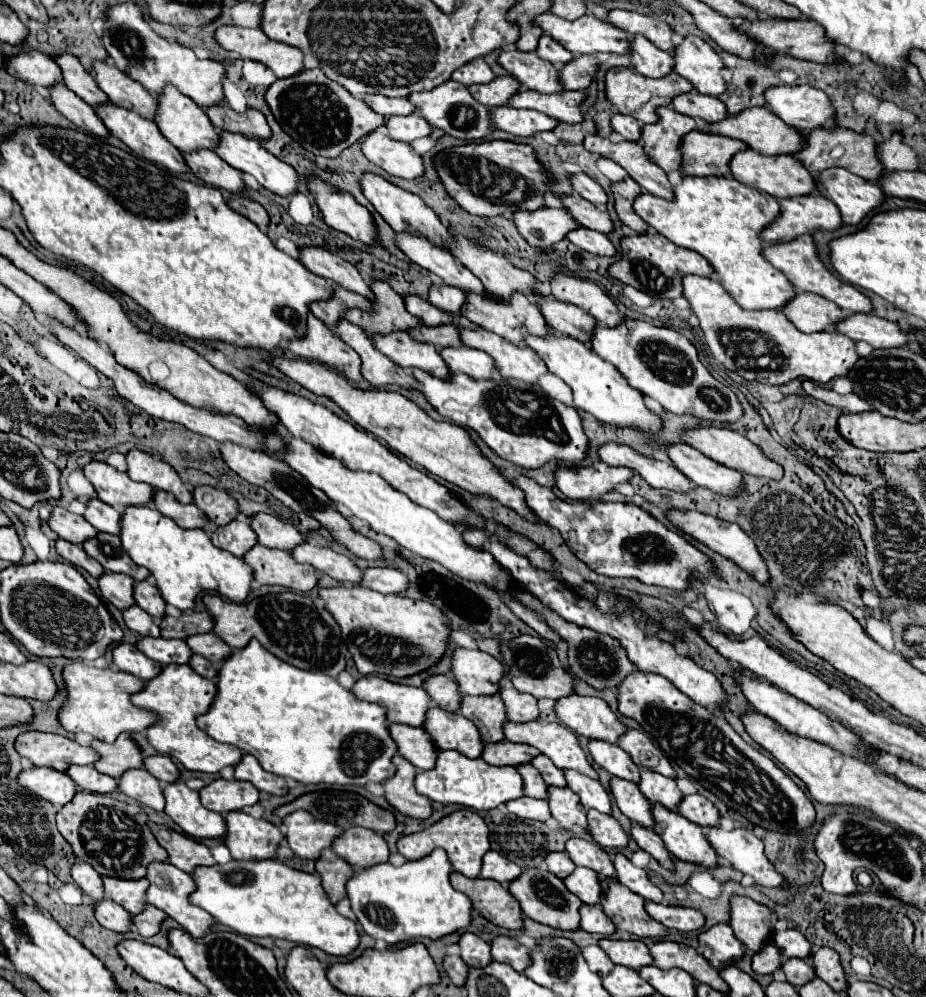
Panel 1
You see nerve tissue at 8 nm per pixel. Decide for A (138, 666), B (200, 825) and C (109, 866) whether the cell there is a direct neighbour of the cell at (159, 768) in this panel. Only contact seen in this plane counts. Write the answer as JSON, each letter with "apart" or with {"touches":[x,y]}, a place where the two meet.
{"A":"apart","B":{"touches":[171,782]},"C":"apart"}

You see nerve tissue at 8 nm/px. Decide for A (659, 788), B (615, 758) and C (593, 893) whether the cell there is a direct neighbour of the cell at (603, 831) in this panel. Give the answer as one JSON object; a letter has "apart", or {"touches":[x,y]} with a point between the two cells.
{"A":"apart","B":"apart","C":"apart"}

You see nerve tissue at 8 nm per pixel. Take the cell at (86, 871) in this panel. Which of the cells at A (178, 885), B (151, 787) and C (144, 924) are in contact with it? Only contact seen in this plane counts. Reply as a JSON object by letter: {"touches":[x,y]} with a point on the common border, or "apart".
{"A":"apart","B":"apart","C":"apart"}

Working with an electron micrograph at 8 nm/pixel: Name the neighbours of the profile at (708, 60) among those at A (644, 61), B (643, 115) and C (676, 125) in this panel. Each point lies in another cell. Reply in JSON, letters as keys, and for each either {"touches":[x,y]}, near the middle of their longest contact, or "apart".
{"A":{"touches":[672,61]},"B":{"touches":[684,78]},"C":"apart"}

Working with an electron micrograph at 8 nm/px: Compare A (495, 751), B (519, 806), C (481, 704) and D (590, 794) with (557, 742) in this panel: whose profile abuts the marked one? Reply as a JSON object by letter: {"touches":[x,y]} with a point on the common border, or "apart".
{"A":{"touches":[524,743]},"B":"apart","C":{"touches":[502,729]},"D":{"touches":[580,772]}}

